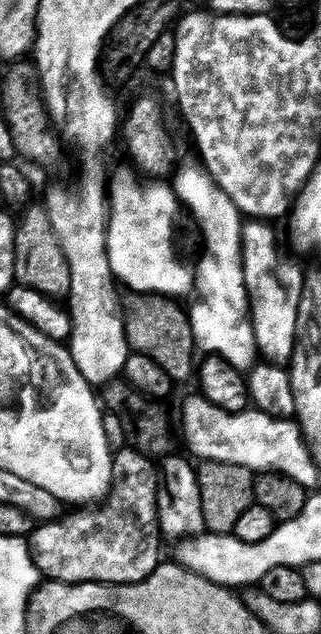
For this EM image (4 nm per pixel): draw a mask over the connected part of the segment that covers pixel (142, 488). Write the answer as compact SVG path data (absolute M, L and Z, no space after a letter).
M135 446L121 448L114 453L111 466L112 485L105 504L119 512L119 516L79 516L76 520L60 518L54 522L40 523L36 527L39 529L29 536L29 547L40 577L56 584L136 584L149 578L149 574L159 568L161 536L157 529L161 472L151 458L148 453L140 452Z

